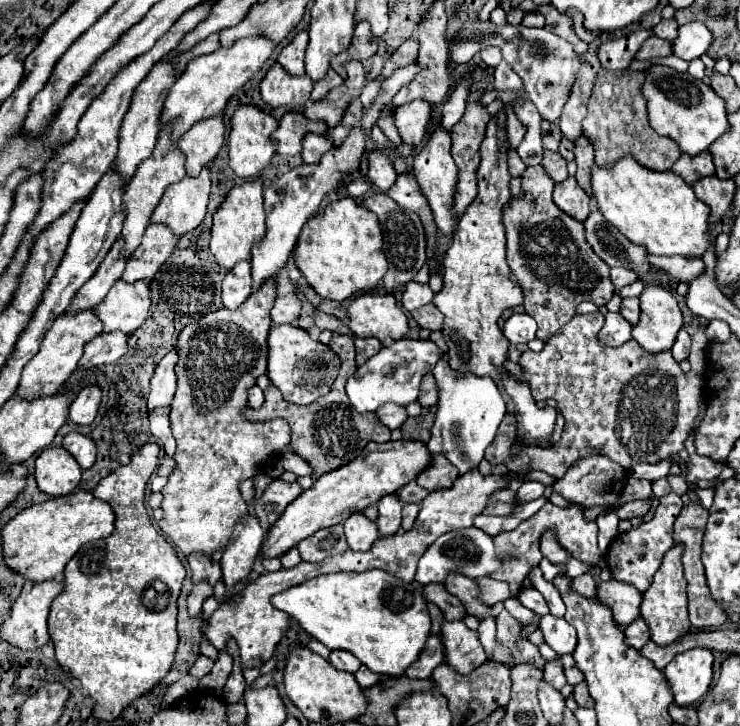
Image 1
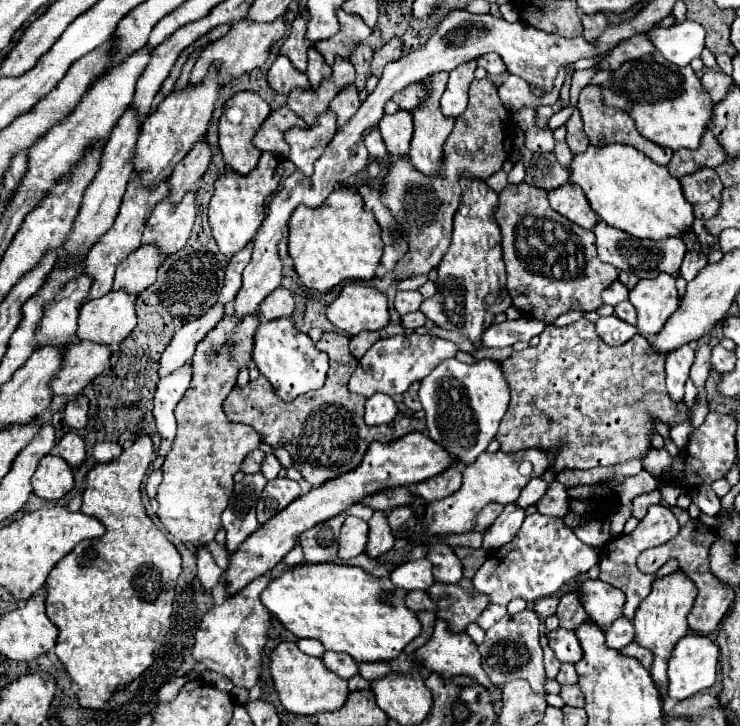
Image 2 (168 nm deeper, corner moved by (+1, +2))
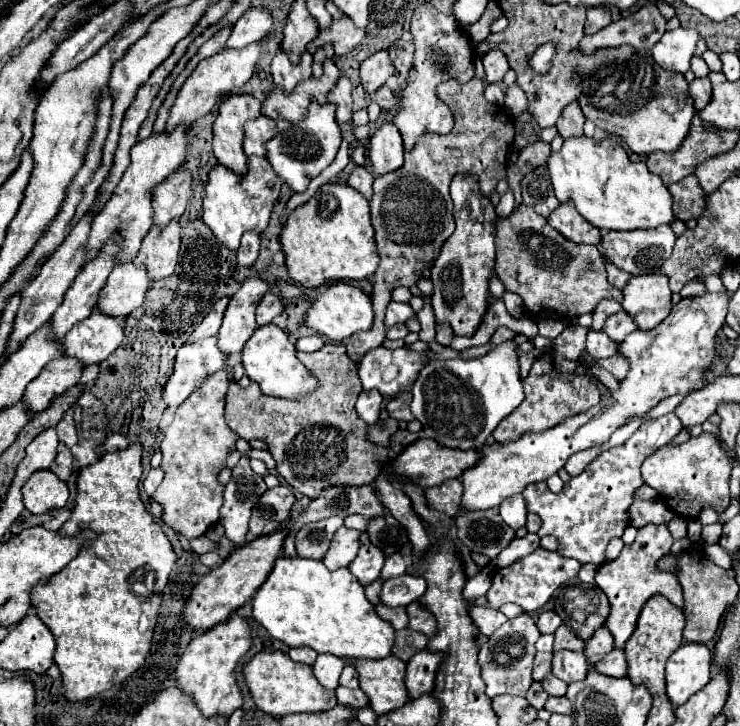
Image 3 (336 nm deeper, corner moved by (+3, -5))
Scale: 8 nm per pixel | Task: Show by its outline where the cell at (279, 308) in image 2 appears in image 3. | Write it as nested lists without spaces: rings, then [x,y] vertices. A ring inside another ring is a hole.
[[[267,292],[257,306],[257,324],[265,326],[265,324],[273,322],[273,318],[283,314],[283,310],[285,310],[285,306],[283,306],[281,298],[273,292]]]

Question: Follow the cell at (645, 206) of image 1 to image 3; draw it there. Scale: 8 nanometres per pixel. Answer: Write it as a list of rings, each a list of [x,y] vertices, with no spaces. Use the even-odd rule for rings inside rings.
[[[575,138],[565,140],[557,154],[547,160],[555,196],[561,202],[573,200],[579,214],[599,230],[639,230],[675,222],[673,196],[645,162],[631,162],[617,138]]]

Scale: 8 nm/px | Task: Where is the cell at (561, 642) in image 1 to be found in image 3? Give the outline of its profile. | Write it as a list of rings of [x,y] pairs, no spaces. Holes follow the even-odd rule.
[[[553,652],[553,674],[567,684],[583,680],[583,676],[587,674],[587,658],[583,656],[583,652]]]

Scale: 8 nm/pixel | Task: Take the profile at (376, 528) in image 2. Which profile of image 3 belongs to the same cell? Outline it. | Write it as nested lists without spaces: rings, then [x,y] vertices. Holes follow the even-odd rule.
[[[367,532],[361,534],[361,548],[355,560],[349,564],[349,570],[357,576],[357,580],[367,586],[369,582],[377,580],[381,574],[381,568],[385,564],[385,554],[381,548],[375,548],[367,536]]]

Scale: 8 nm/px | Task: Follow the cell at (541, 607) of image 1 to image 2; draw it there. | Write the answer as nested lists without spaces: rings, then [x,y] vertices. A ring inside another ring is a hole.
[[[545,597],[545,599],[541,599],[541,601],[537,601],[537,603],[533,605],[533,609],[537,611],[537,615],[539,615],[541,619],[547,619],[549,615],[555,615],[557,597]]]

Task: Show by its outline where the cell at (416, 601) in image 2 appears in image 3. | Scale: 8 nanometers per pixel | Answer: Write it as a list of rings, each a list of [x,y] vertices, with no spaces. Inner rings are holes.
[[[377,604],[375,610],[383,620],[389,620],[395,630],[401,630],[407,626],[407,610],[405,608],[387,608],[385,604]]]

